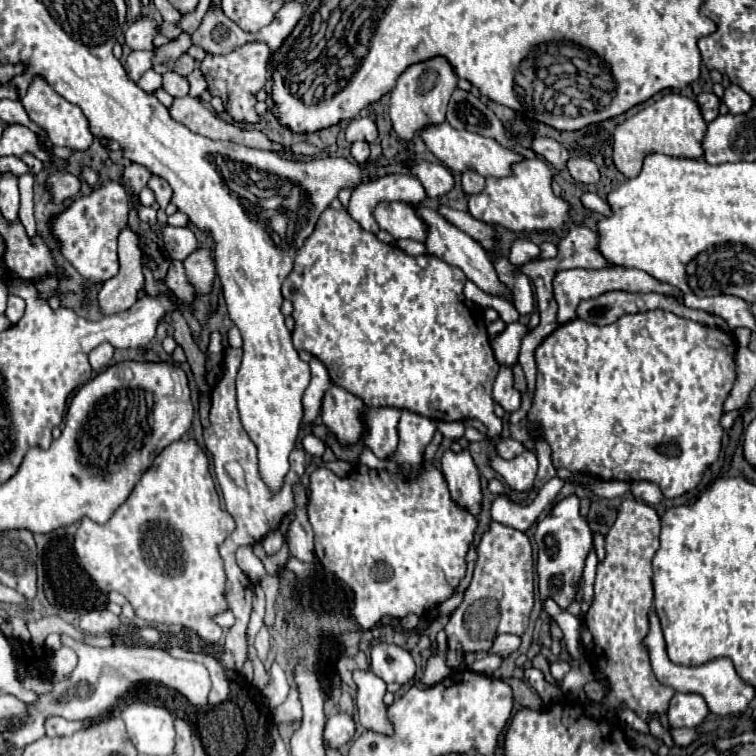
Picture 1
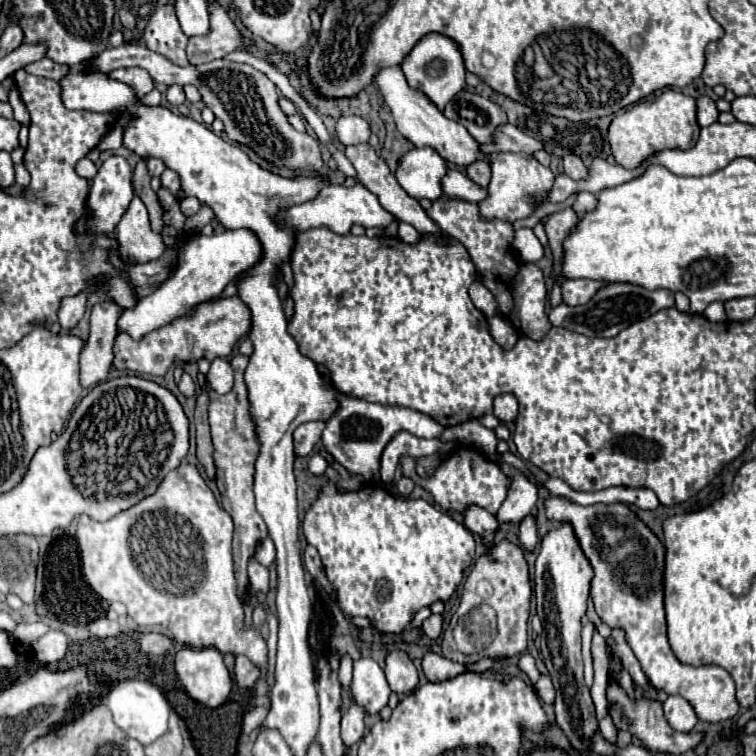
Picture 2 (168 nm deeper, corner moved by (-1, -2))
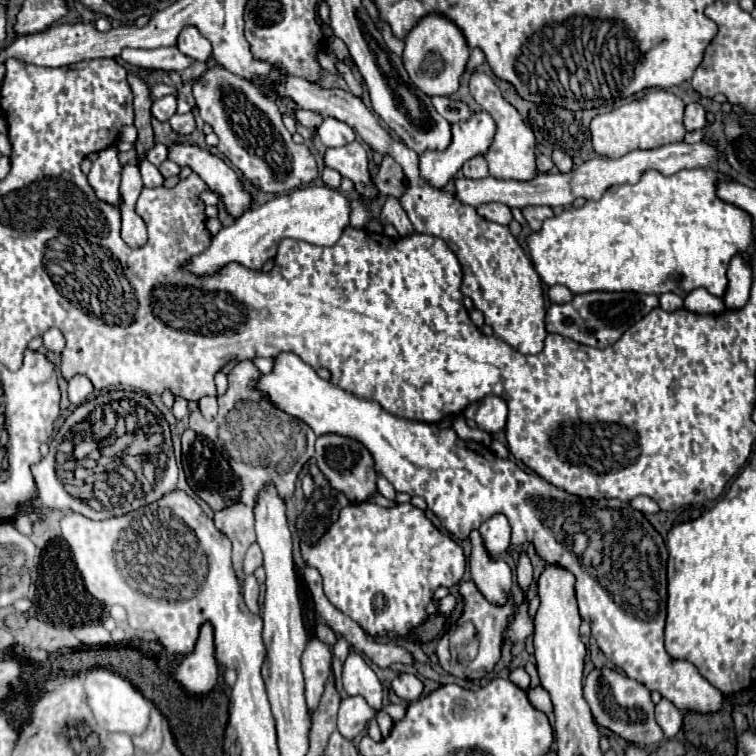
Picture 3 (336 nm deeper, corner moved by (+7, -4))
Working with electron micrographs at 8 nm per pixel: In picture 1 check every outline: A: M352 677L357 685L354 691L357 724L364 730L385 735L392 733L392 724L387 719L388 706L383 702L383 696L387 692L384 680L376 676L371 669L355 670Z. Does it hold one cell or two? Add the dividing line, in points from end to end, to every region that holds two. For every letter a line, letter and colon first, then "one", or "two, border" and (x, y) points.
A: one

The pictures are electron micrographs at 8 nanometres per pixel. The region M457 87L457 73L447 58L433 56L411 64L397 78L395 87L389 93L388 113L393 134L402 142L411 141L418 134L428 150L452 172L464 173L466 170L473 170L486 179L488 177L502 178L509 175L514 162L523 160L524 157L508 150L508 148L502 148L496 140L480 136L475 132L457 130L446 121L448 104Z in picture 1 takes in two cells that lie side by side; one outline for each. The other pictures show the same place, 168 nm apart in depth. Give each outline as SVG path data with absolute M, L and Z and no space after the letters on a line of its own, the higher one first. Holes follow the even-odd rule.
M433 56L427 60L411 64L397 78L395 87L390 90L388 113L393 134L400 141L411 141L421 128L428 124L446 122L446 111L453 91L458 87L457 73L447 58Z
M447 121L441 124L425 125L418 132L418 136L420 136L425 146L436 156L439 162L455 173L473 170L486 179L488 177L502 178L509 175L514 162L524 159L516 152L512 152L508 148L502 148L501 144L498 144L496 140L480 136L480 134L475 134L475 132L457 130Z

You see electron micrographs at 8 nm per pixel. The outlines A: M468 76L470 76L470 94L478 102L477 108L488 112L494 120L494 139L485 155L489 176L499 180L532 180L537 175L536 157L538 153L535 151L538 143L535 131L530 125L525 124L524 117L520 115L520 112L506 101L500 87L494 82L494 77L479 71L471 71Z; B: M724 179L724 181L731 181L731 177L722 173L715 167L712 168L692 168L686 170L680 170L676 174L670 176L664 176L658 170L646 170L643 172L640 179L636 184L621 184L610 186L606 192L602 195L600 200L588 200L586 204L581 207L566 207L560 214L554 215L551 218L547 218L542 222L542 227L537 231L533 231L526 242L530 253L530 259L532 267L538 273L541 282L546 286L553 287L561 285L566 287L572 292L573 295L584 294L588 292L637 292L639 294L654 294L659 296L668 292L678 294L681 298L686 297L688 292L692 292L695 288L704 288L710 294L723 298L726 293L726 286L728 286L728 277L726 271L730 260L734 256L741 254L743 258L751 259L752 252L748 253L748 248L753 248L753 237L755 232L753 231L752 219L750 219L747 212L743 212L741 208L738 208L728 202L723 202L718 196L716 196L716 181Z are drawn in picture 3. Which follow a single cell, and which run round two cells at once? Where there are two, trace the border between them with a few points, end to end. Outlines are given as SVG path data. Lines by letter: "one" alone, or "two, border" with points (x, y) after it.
A: one
B: one

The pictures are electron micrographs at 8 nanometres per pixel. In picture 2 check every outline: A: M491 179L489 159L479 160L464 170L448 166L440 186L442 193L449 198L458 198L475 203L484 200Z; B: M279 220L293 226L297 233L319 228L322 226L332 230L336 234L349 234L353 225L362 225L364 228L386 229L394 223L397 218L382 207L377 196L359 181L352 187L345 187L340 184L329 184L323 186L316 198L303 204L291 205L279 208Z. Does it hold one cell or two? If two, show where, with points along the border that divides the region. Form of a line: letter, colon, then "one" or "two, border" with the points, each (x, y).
A: two, border (464, 170), (474, 182), (486, 189)
B: one

